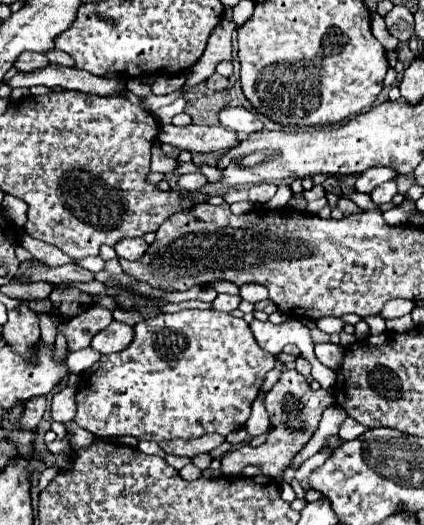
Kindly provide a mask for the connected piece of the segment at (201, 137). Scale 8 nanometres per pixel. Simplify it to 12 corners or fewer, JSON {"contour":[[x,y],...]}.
{"contour":[[165,124],[171,146],[189,152],[231,150],[239,134],[223,126]]}

